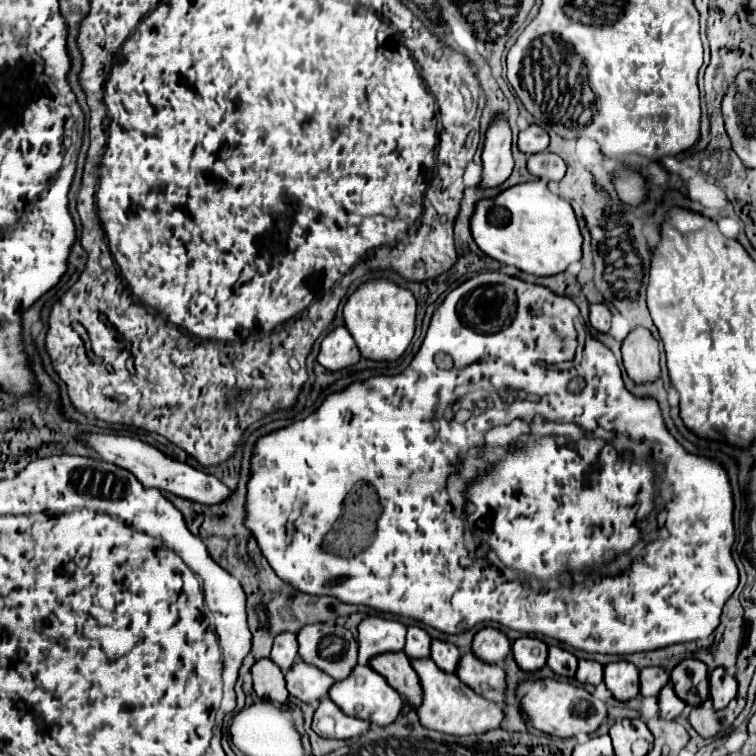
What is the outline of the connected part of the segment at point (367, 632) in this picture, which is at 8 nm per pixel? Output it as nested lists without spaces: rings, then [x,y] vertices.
[[[366,617],[358,625],[358,663],[368,665],[372,655],[380,655],[386,651],[400,651],[404,647],[406,627],[396,619],[384,617]]]

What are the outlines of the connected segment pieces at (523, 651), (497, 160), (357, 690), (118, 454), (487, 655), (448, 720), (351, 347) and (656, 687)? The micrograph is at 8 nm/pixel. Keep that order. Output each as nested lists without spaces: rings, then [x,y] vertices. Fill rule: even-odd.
[[[528,635],[518,637],[512,643],[512,653],[514,653],[518,667],[524,671],[536,671],[536,669],[544,667],[546,659],[548,659],[546,643],[540,641],[538,637],[528,637]]]
[[[498,117],[486,133],[482,149],[482,173],[478,181],[480,189],[498,187],[510,177],[514,167],[510,145],[512,145],[512,133],[508,121],[506,117]]]
[[[356,665],[352,669],[352,673],[342,679],[342,681],[336,681],[332,687],[330,687],[330,699],[350,717],[358,717],[358,719],[364,719],[368,723],[374,723],[374,725],[390,725],[394,723],[398,717],[400,717],[400,707],[402,707],[402,697],[392,691],[392,687],[388,687],[388,681],[372,671],[370,667],[360,667]]]
[[[84,433],[80,437],[88,445],[92,445],[104,461],[120,465],[122,469],[130,471],[144,487],[154,487],[154,489],[160,489],[160,491],[170,491],[170,493],[174,493],[174,495],[178,495],[182,499],[204,503],[204,505],[218,505],[224,499],[232,497],[232,493],[234,493],[232,489],[228,489],[214,475],[204,473],[200,469],[194,469],[194,467],[190,467],[190,465],[186,465],[182,461],[176,461],[172,457],[166,457],[164,453],[160,453],[158,449],[154,449],[148,443],[142,443],[136,437],[118,435],[118,433],[110,433],[110,435],[104,435],[104,433]]]
[[[484,627],[474,635],[472,651],[486,663],[502,663],[510,653],[510,639],[496,627]]]
[[[410,659],[414,671],[420,677],[422,687],[422,703],[418,707],[420,723],[432,731],[448,733],[448,735],[474,735],[484,733],[490,729],[498,729],[502,723],[502,709],[498,703],[488,703],[488,699],[476,695],[468,685],[464,685],[458,675],[448,675],[446,671],[440,671],[432,659]]]
[[[336,327],[322,341],[318,363],[328,371],[340,371],[360,361],[360,351],[346,327]]]
[[[646,667],[640,671],[640,695],[652,697],[668,683],[668,673],[662,667]]]

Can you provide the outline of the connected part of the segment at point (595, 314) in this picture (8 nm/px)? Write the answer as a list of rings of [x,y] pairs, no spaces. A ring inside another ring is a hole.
[[[590,305],[590,325],[596,331],[608,333],[610,331],[610,321],[612,321],[612,313],[610,313],[608,305]]]

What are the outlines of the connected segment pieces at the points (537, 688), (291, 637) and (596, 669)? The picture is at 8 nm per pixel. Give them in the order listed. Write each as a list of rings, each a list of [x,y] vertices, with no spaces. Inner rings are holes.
[[[526,679],[518,681],[516,697],[526,721],[554,737],[574,737],[578,733],[594,733],[606,717],[606,705],[592,697],[586,689],[560,679]]]
[[[294,633],[278,635],[278,637],[276,637],[276,643],[274,643],[274,647],[272,647],[270,659],[282,669],[282,673],[286,673],[286,671],[292,667],[296,655],[298,655],[296,635],[294,635]]]
[[[580,659],[578,663],[578,671],[576,671],[576,679],[580,683],[588,683],[588,685],[600,685],[602,683],[602,673],[604,673],[604,667],[598,663],[598,661],[586,661],[586,659]]]

